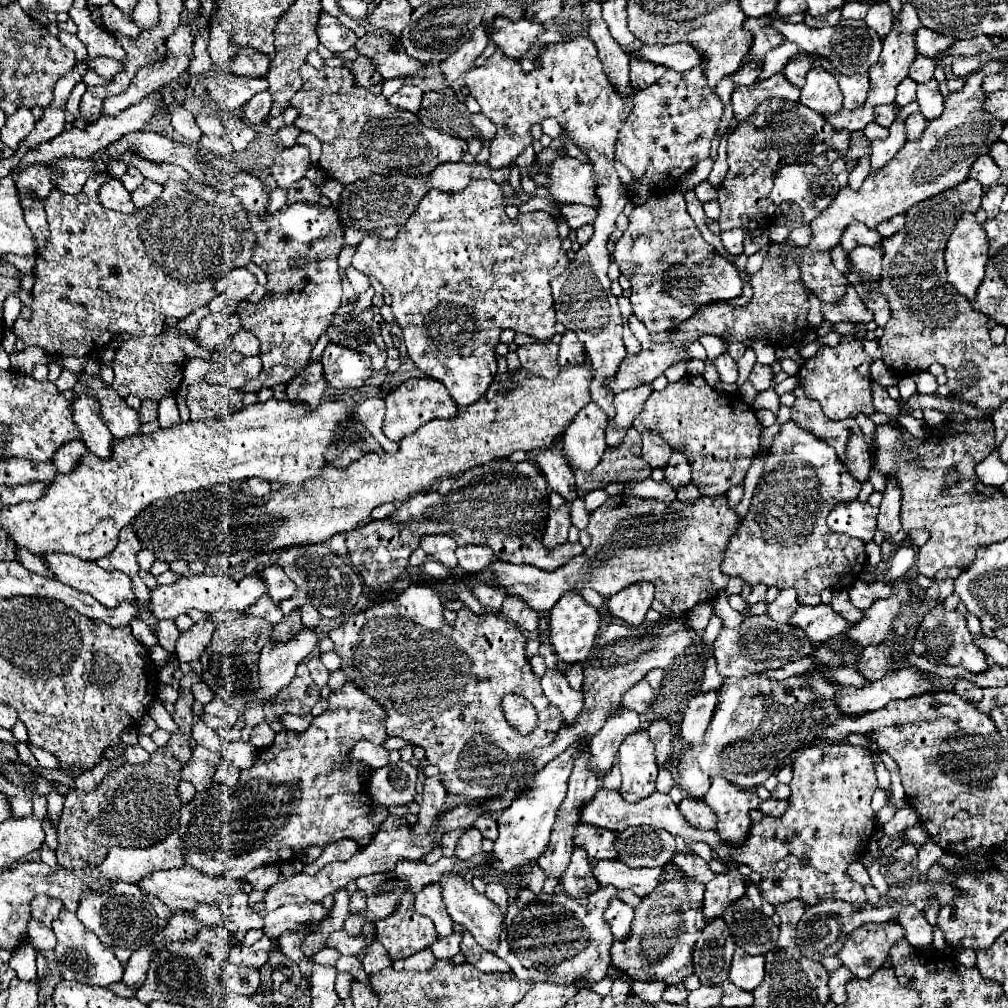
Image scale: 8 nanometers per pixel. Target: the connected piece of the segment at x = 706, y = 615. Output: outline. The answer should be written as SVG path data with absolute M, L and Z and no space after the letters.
M698 603L692 609L692 617L690 617L690 627L696 629L698 633L702 633L710 621L710 613L712 613L712 605L710 603Z

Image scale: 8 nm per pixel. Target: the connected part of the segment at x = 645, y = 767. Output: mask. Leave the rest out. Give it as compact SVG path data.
M646 729L630 733L618 747L618 769L622 773L620 795L628 803L636 803L654 793L658 765L654 757L654 743Z

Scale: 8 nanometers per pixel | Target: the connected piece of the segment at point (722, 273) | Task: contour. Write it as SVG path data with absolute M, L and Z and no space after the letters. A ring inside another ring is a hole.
M660 191L650 195L650 199L630 213L630 225L624 231L624 235L616 241L616 249L612 253L614 261L620 265L622 275L630 281L630 301L634 315L646 325L648 331L660 333L666 329L676 327L678 323L686 321L690 315L694 315L698 305L706 305L712 301L730 301L738 295L742 295L742 279L736 271L736 267L716 253L712 245L708 245L696 223L686 211L686 201L680 191Z

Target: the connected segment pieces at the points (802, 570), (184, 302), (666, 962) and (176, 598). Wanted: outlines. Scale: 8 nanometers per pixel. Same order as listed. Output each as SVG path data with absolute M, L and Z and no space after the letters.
M792 419L786 421L772 441L772 457L766 461L764 475L754 491L750 511L726 547L722 571L730 577L742 577L752 585L764 583L768 587L776 585L780 589L792 587L798 591L800 605L820 603L822 589L850 589L868 565L866 543L846 533L830 531L826 525L826 517L838 503L854 501L858 493L860 483L846 471L836 451L826 445L824 439L818 439Z
M100 173L94 175L86 181L84 189L76 195L68 195L64 191L52 189L52 193L44 199L44 207L46 207L46 215L48 215L48 225L50 225L50 239L44 247L44 251L36 253L36 269L34 269L34 289L32 289L32 317L24 319L18 317L12 325L12 331L16 333L18 339L22 339L24 345L36 345L40 349L44 349L48 355L74 355L74 357L86 357L86 355L94 355L98 351L102 351L104 347L108 347L108 343L120 335L120 333L130 333L130 335L158 335L164 319L166 317L188 317L192 311L196 311L198 307L208 305L214 297L216 297L216 289L214 289L214 279L218 279L218 275L234 269L234 267L246 267L250 263L250 251L254 247L254 233L250 229L248 223L248 215L246 209L240 205L240 201L226 193L226 191L218 191L214 187L190 181L190 183L166 183L162 195L148 207L140 209L138 213L126 215L126 213L116 213L110 211L106 207L102 207L102 203L98 201L98 189L102 187L102 183L108 183L108 173Z
M702 903L698 907L680 907L670 913L650 915L648 919L634 919L630 935L612 945L612 963L618 971L634 981L662 981L666 985L676 985L684 977L692 975L692 951L706 917L702 913Z
M258 573L246 575L240 581L226 579L222 575L194 575L194 577L182 575L174 585L156 587L150 595L150 605L158 619L176 619L178 615L186 613L188 609L198 609L198 611L212 616L215 625L214 631L216 631L218 625L226 625L226 623L230 625L238 615L236 611L246 613L244 609L248 609L252 603L256 603L266 593L268 593L266 581Z

